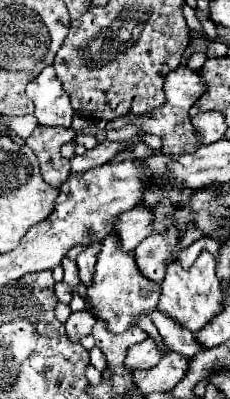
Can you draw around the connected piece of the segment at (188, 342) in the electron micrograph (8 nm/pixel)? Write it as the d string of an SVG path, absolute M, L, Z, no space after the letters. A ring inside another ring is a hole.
M153 311L153 315L149 319L157 327L163 343L169 349L173 349L173 351L177 351L185 357L193 357L193 355L197 355L199 351L205 349L205 347L199 347L197 341L193 341L191 331L185 331L185 327L177 327L177 323L173 323L173 319L169 319L167 315L161 315L159 311Z

